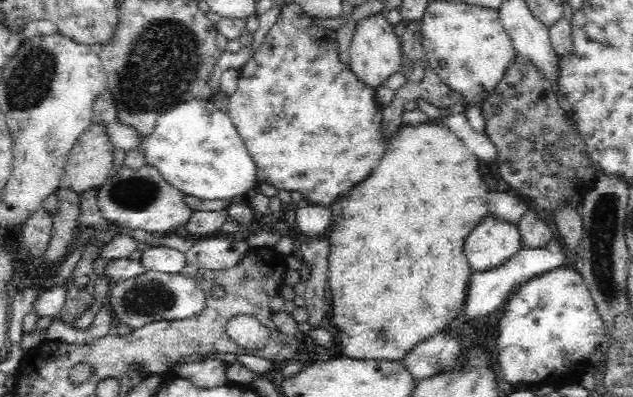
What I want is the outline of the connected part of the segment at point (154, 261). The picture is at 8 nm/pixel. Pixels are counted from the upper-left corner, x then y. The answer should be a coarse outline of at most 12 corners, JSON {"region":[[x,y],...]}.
{"region":[[143,247],[147,271],[177,274],[185,253],[170,247]]}

